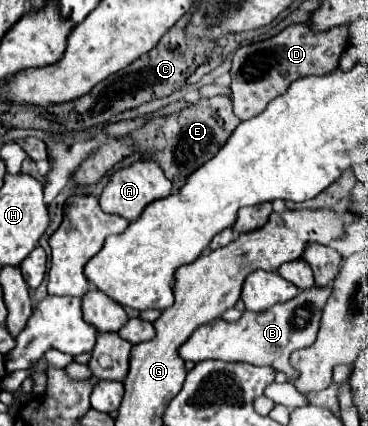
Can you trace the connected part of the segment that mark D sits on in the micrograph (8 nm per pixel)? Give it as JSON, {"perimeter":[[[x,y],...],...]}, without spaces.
{"perimeter":[[[309,22],[291,24],[273,38],[239,46],[231,66],[231,98],[233,112],[241,120],[253,118],[265,110],[269,100],[283,94],[299,76],[325,76],[339,66],[341,54],[349,46],[349,28],[333,26],[315,32]]]}

